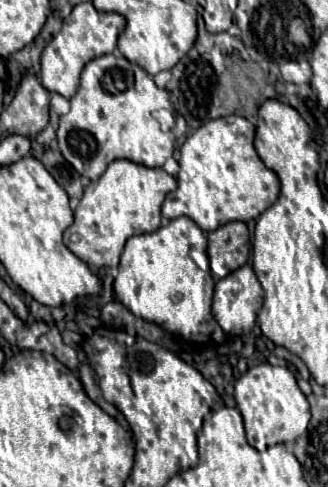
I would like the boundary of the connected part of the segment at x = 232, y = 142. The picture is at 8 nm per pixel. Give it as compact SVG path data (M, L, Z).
M239 115L219 117L201 125L181 147L177 189L165 197L163 217L191 217L201 231L215 231L223 223L251 221L279 197L279 177L265 167L253 147L255 125Z

